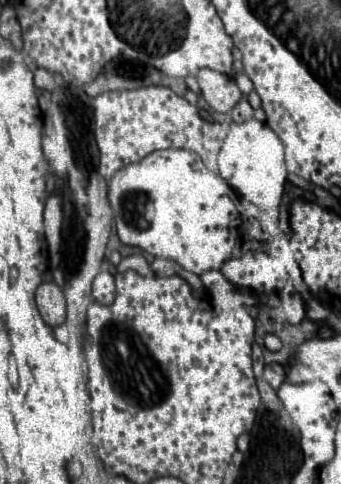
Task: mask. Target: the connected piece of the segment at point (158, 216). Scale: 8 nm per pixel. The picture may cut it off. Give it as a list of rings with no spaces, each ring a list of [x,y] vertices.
[[[188,149],[154,151],[140,163],[128,165],[116,171],[112,179],[104,181],[108,185],[108,199],[114,213],[116,231],[124,245],[140,247],[154,257],[172,259],[186,271],[192,271],[196,275],[210,269],[220,269],[222,263],[232,257],[232,251],[240,241],[242,219],[238,215],[234,201],[224,193],[220,177],[208,171],[202,159],[194,151]]]

